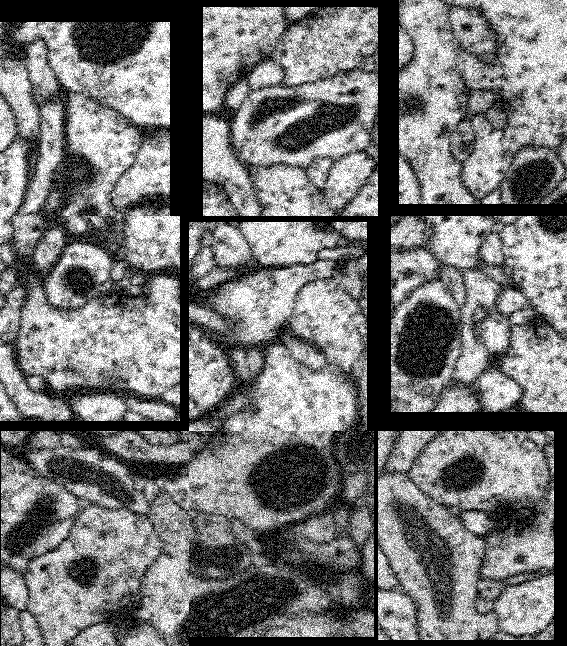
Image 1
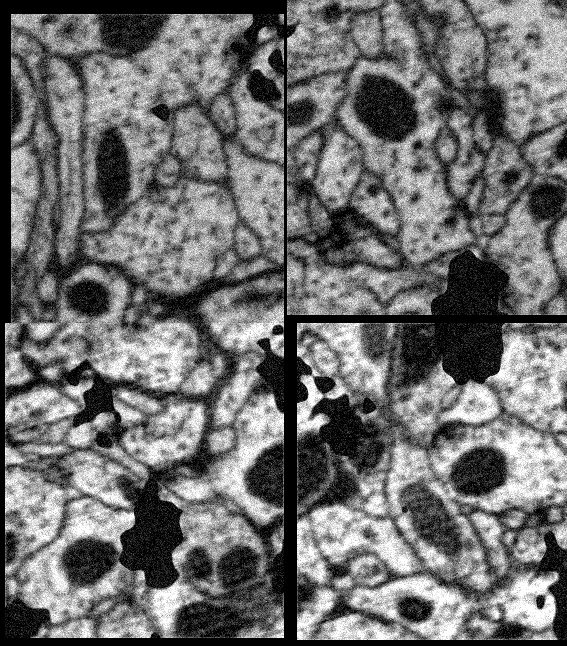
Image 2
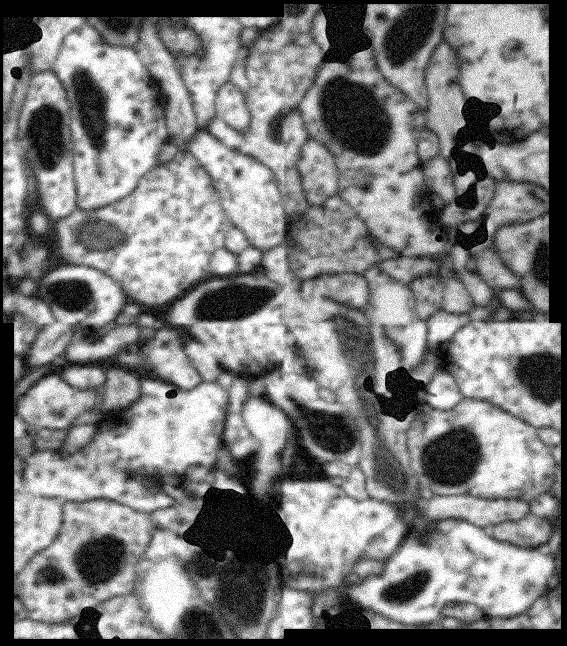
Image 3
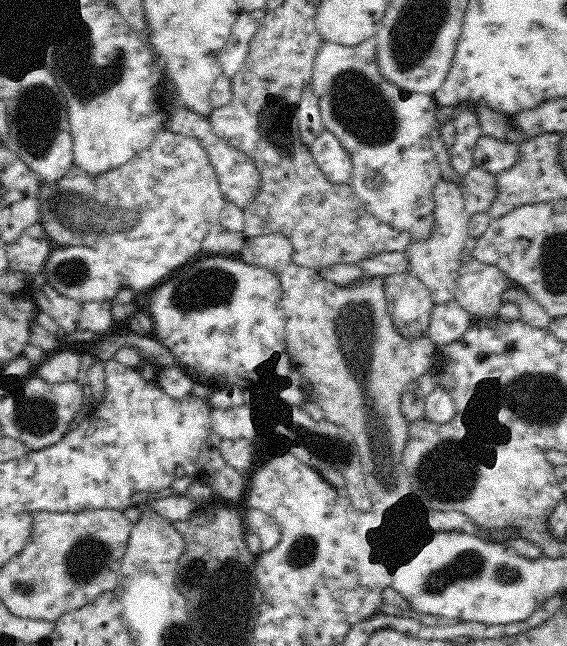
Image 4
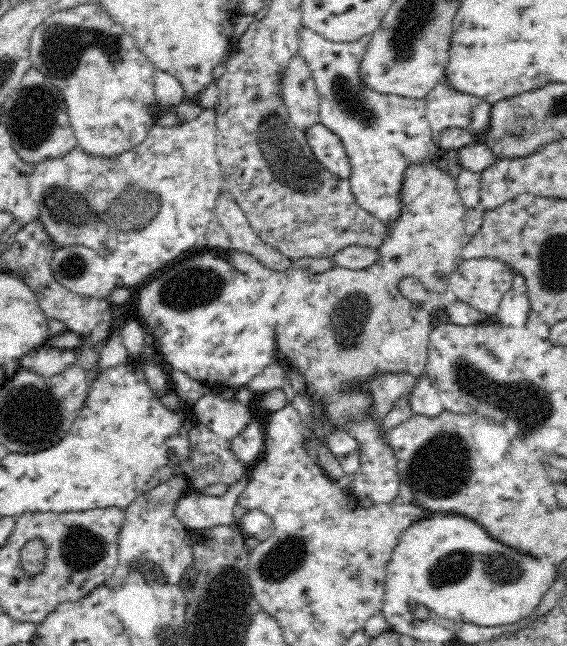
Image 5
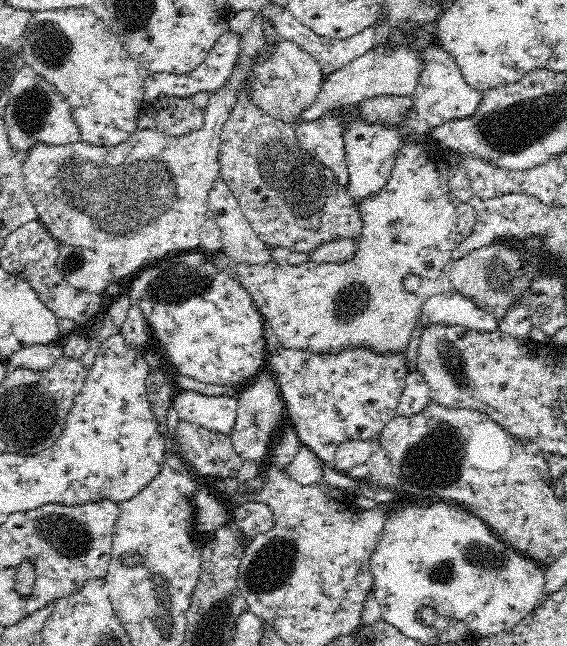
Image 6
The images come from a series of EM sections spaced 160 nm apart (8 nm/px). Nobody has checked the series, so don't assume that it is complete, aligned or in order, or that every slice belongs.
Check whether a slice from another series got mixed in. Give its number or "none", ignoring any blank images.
none

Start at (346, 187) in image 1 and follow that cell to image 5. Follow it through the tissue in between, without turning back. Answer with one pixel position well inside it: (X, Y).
(327, 147)

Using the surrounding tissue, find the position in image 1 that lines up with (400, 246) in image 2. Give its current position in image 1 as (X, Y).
(409, 235)

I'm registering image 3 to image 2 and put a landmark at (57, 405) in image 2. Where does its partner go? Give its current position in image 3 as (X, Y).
(67, 406)

